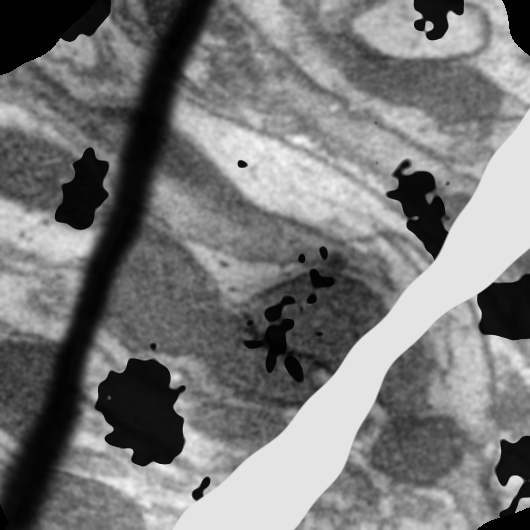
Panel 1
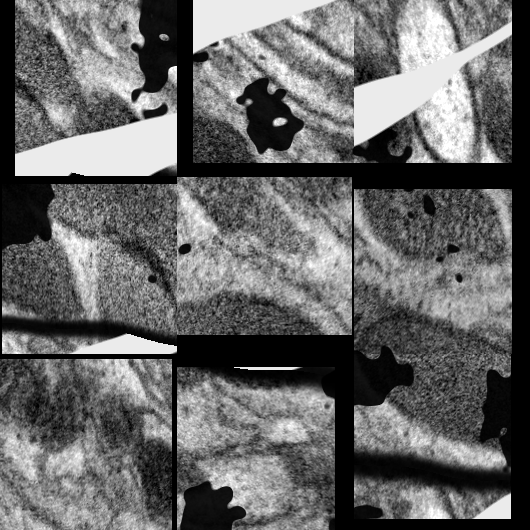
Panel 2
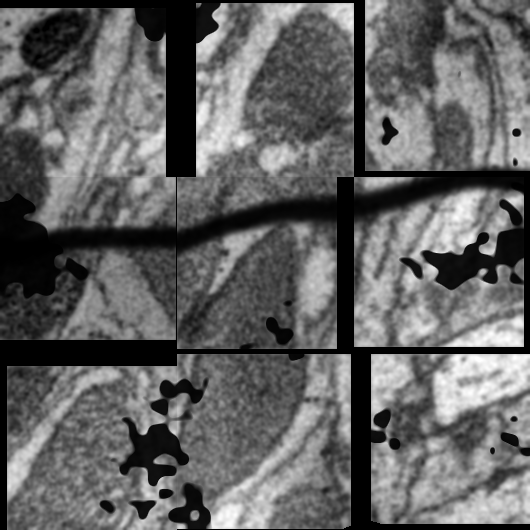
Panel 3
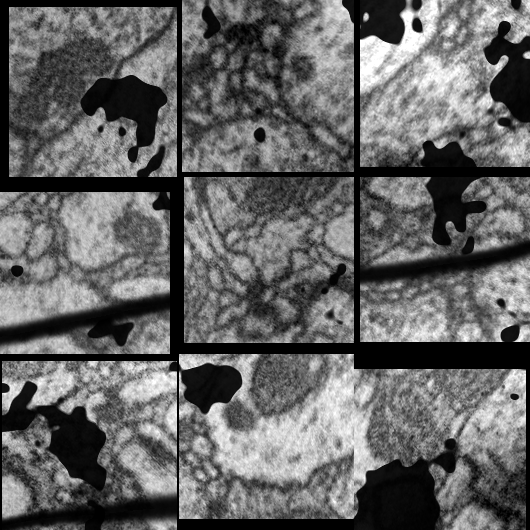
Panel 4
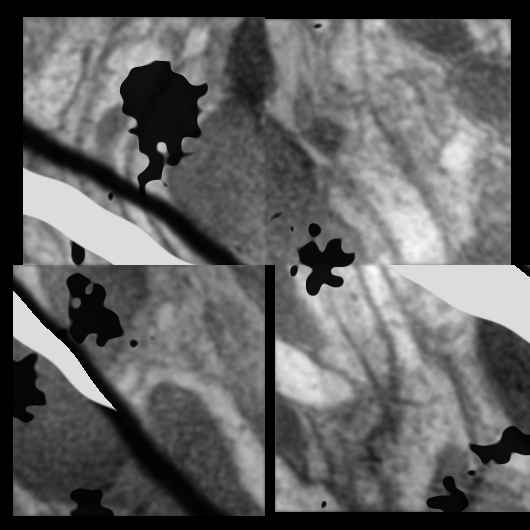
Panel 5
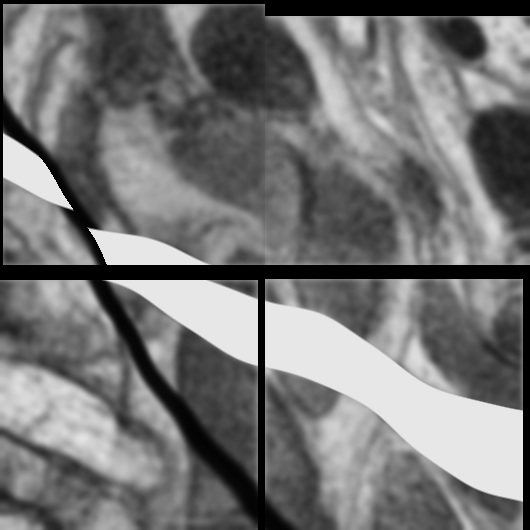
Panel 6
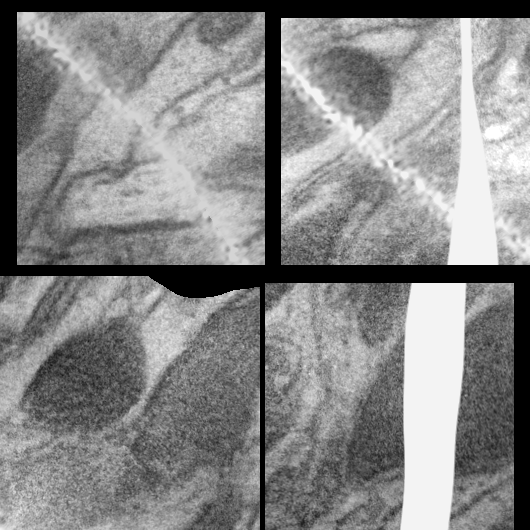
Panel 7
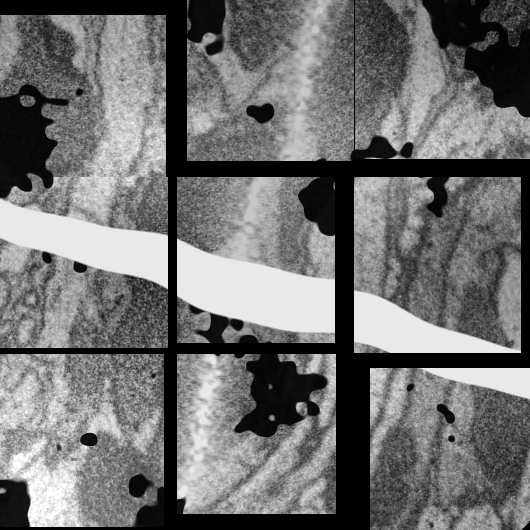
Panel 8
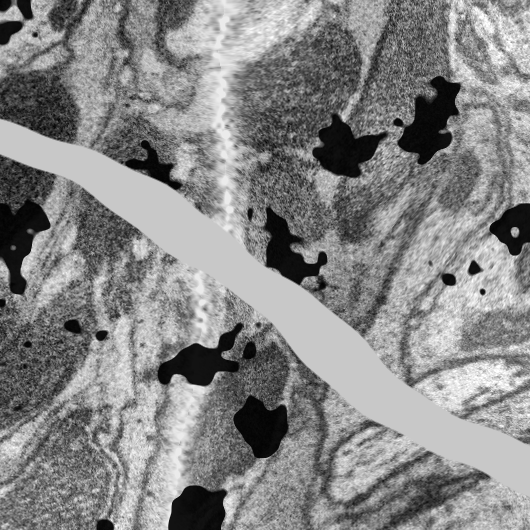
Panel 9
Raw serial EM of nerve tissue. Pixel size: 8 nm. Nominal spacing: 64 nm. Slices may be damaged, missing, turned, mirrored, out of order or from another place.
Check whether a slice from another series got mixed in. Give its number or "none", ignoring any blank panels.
4

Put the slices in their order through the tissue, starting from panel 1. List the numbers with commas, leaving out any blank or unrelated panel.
1, 8, 5, 2, 3, 6, 7, 9

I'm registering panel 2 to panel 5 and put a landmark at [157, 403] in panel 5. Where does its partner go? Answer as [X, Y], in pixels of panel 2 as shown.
[484, 254]

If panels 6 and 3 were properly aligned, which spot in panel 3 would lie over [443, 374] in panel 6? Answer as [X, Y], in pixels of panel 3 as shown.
[64, 327]

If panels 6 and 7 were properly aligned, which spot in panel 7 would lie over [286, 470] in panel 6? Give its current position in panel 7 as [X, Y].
[383, 407]

